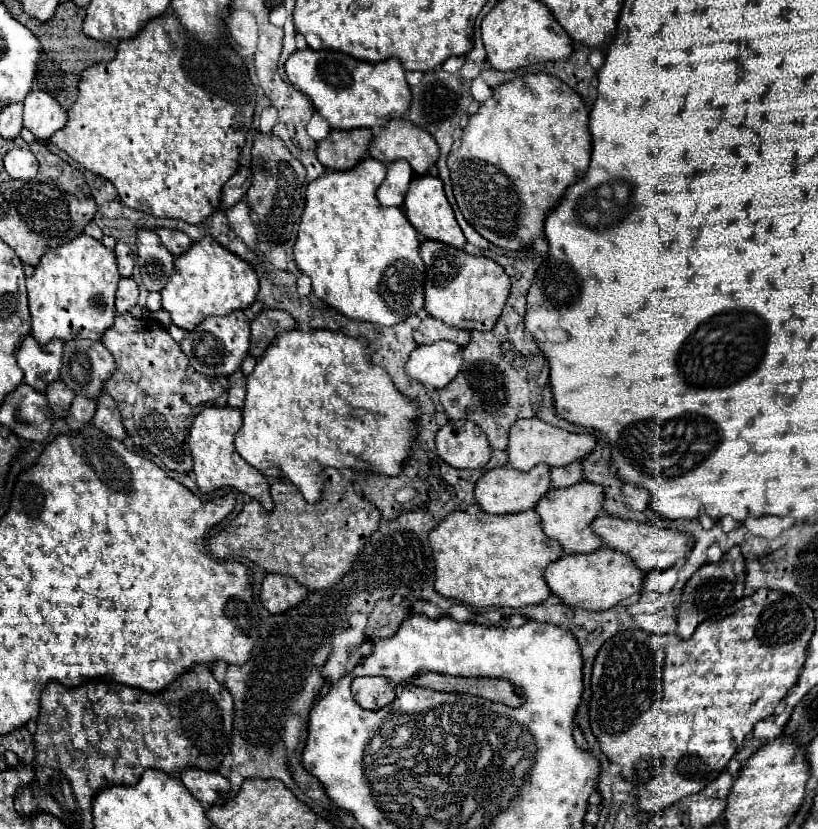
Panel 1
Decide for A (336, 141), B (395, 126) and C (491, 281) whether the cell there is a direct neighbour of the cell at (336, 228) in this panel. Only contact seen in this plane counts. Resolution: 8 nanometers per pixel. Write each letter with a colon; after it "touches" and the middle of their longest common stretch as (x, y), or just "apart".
A: touches (350, 169)
B: touches (377, 160)
C: touches (425, 273)

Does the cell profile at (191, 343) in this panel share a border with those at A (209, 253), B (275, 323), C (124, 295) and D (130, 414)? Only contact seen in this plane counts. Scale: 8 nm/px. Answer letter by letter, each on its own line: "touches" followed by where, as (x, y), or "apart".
A: touches (211, 316)
B: touches (249, 338)
C: apart
D: touches (192, 366)

